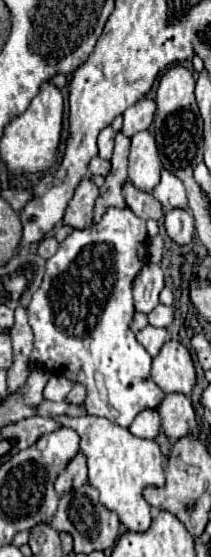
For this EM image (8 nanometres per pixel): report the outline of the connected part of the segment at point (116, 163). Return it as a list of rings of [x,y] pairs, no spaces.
[[[117,133],[115,151],[111,159],[111,173],[105,177],[105,185],[101,187],[101,195],[95,203],[95,221],[99,221],[109,207],[127,207],[123,197],[123,183],[127,181],[127,155],[129,139],[123,133]]]

